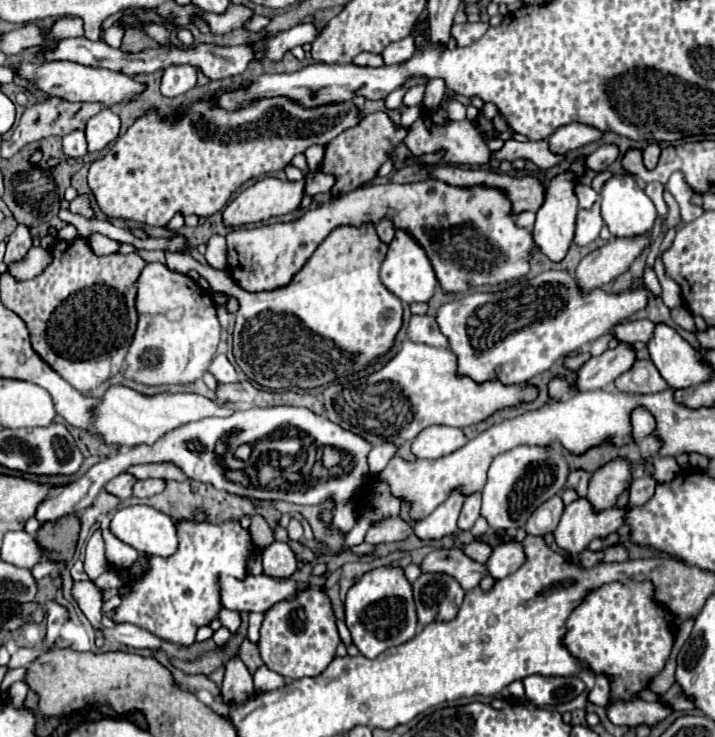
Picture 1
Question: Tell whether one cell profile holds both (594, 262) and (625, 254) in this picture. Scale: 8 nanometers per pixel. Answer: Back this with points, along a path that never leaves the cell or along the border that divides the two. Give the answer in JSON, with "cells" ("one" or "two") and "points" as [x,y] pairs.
{"cells":"one","points":[[610,258]]}

